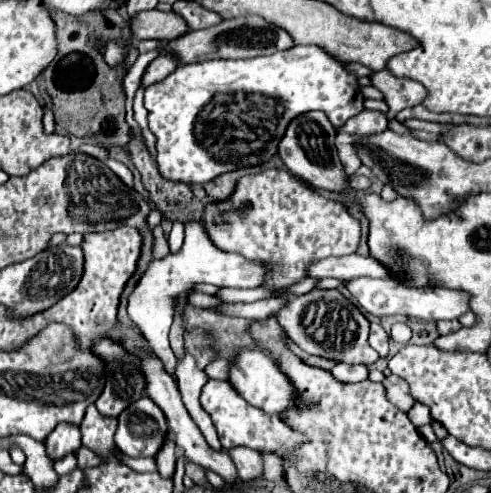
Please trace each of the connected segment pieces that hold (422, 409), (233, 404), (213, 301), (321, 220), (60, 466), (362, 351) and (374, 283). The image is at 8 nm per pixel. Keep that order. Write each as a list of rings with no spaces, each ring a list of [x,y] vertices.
[[[416,403],[410,411],[408,411],[408,417],[410,421],[416,425],[416,427],[422,427],[422,425],[428,425],[432,423],[432,415],[428,411],[428,407],[424,403]]]
[[[210,379],[204,387],[202,387],[202,395],[200,395],[200,403],[204,407],[204,411],[212,417],[214,427],[218,431],[218,439],[222,443],[222,449],[230,451],[234,447],[250,447],[258,453],[274,453],[282,459],[294,461],[296,455],[294,451],[306,443],[306,435],[298,433],[294,429],[290,429],[284,421],[280,421],[278,417],[266,417],[260,409],[254,409],[250,403],[246,403],[238,391],[228,383],[228,381],[216,381]]]
[[[190,292],[187,297],[187,304],[192,304],[194,307],[207,309],[213,308],[220,303],[220,300],[213,295],[202,292]]]
[[[284,169],[244,175],[230,199],[206,205],[204,225],[218,249],[270,263],[272,271],[264,285],[272,289],[302,281],[306,277],[304,267],[312,261],[356,253],[360,241],[360,225],[340,201],[322,197]]]
[[[64,455],[62,459],[54,461],[54,471],[58,475],[66,475],[66,473],[70,473],[74,469],[76,469],[76,455]]]
[[[314,289],[302,297],[290,297],[288,305],[280,309],[276,317],[286,337],[310,355],[326,357],[336,363],[362,363],[368,367],[378,361],[378,353],[368,345],[368,319],[336,289]]]
[[[356,277],[346,281],[346,289],[356,297],[360,307],[364,307],[372,315],[406,315],[424,321],[440,321],[440,319],[458,319],[468,309],[466,293],[458,293],[454,289],[430,287],[430,289],[414,289],[402,283],[394,283],[392,279],[372,279],[372,277]]]

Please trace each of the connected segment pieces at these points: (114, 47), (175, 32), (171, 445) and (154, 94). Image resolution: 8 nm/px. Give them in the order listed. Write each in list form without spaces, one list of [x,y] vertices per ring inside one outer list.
[[[110,41],[110,43],[106,45],[104,61],[106,61],[110,67],[114,67],[114,65],[122,63],[122,59],[124,59],[124,43],[122,43],[122,41]]]
[[[158,9],[142,11],[132,19],[132,33],[136,39],[156,39],[156,41],[174,41],[188,33],[188,23],[174,11],[164,13]]]
[[[170,433],[164,437],[164,441],[166,441],[166,445],[160,447],[162,451],[158,451],[154,455],[154,459],[158,465],[158,473],[162,477],[172,477],[174,475],[174,463],[176,463],[176,443],[172,441]]]
[[[294,45],[292,49],[278,51],[268,57],[238,61],[218,59],[202,61],[198,65],[180,65],[172,75],[146,89],[144,107],[148,109],[150,131],[158,137],[156,161],[162,177],[200,185],[216,179],[222,173],[260,165],[274,157],[288,123],[308,111],[320,109],[328,115],[334,127],[342,127],[350,117],[366,109],[358,77],[346,69],[344,61],[332,57],[318,45]]]

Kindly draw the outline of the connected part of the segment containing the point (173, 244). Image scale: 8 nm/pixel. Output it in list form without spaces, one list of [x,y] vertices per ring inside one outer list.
[[[175,221],[173,223],[173,227],[168,238],[170,252],[171,253],[178,252],[183,244],[183,240],[184,240],[184,225],[179,221]]]

